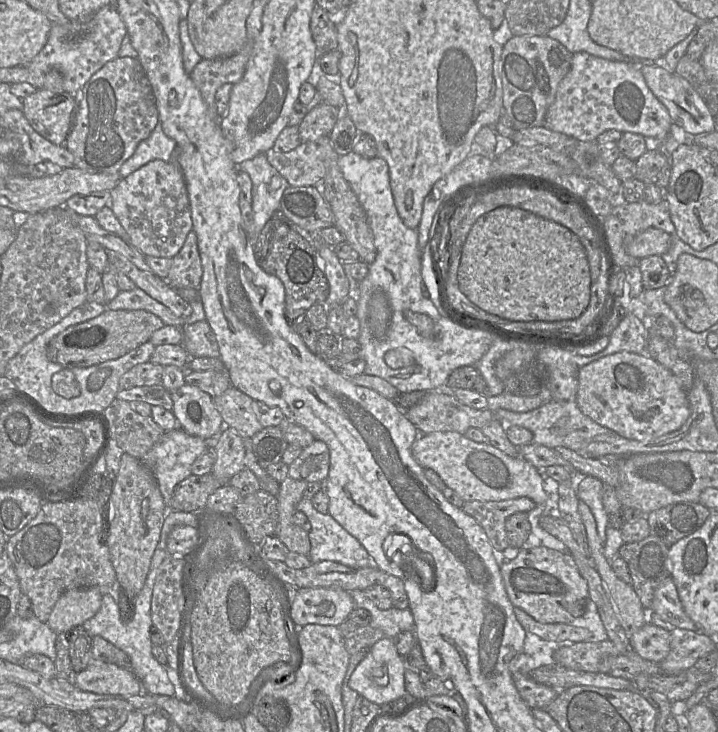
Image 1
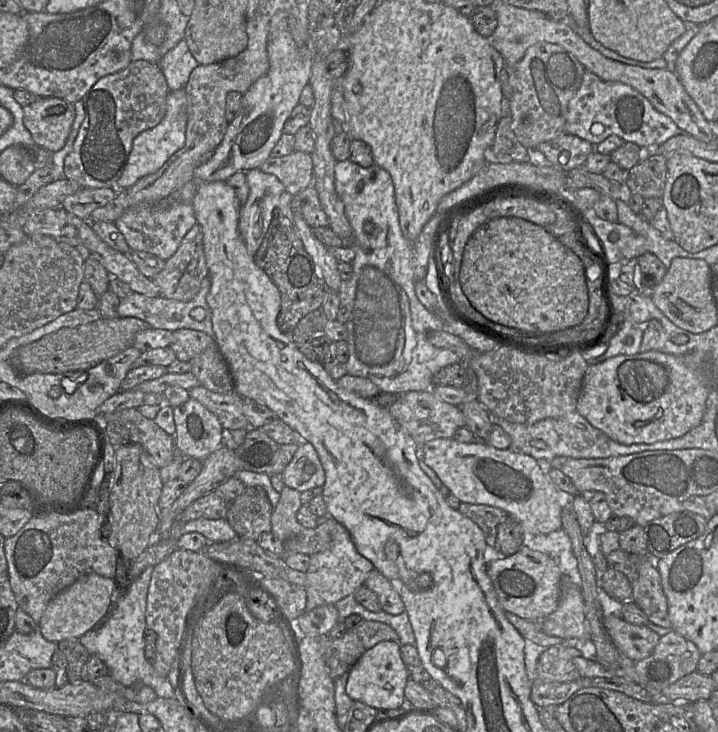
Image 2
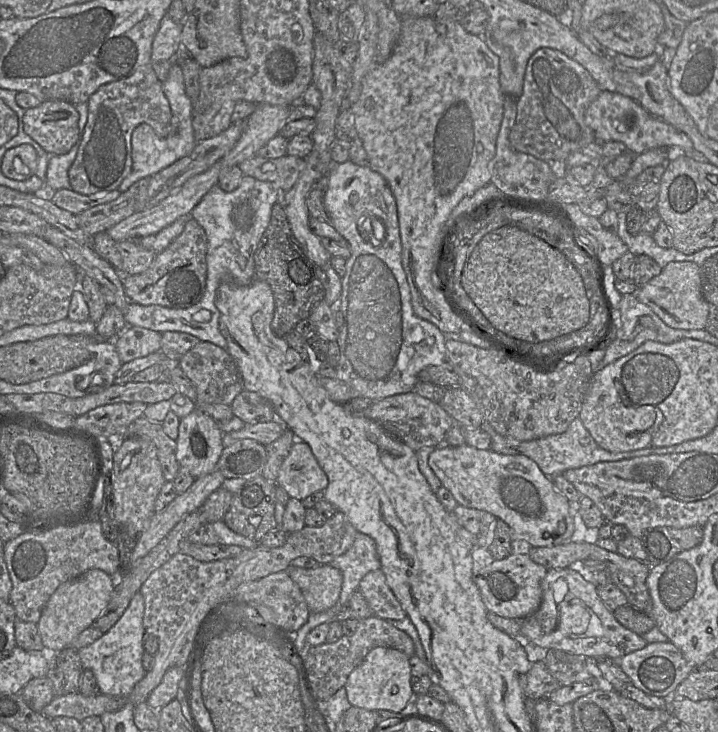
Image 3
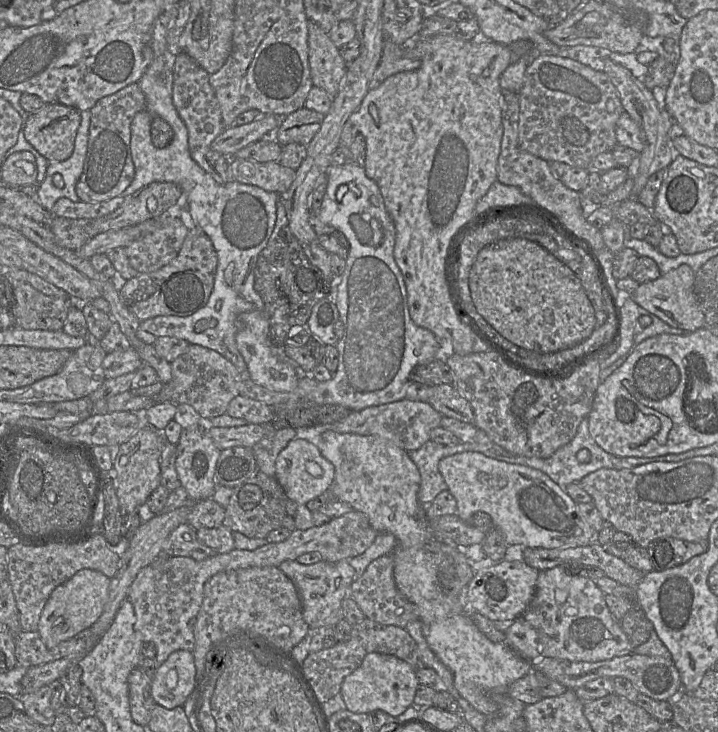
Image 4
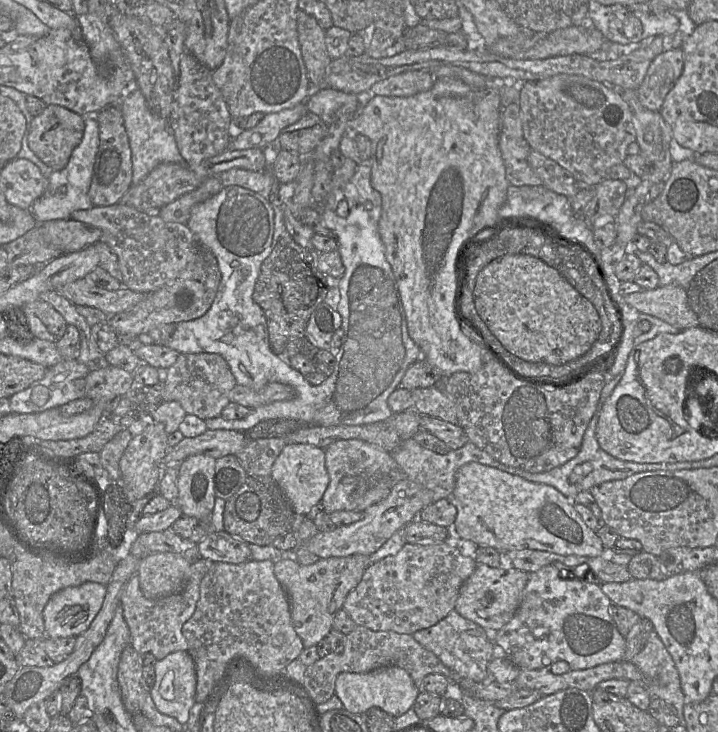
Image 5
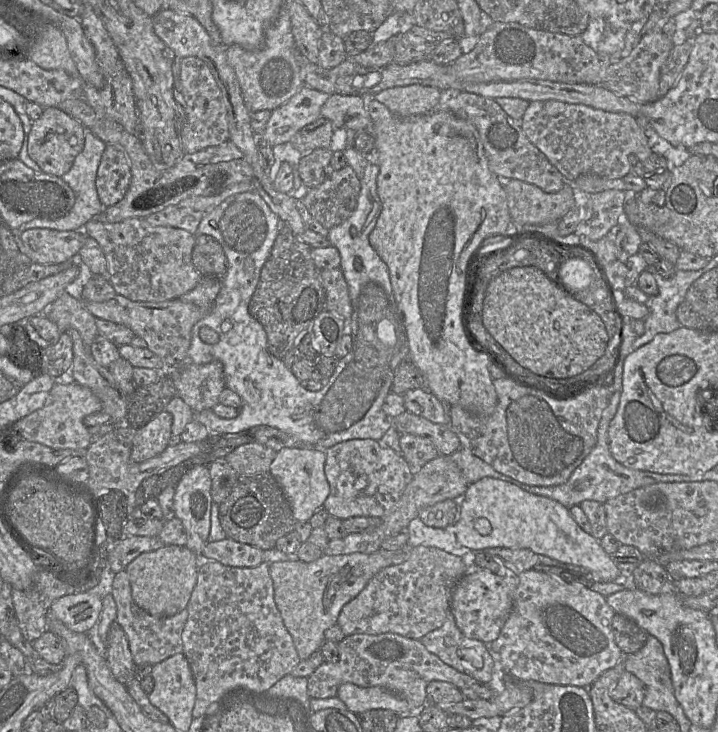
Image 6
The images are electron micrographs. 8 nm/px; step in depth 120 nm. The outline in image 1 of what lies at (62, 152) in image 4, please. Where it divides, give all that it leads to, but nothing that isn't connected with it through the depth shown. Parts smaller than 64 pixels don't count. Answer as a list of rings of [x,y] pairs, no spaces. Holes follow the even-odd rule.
[[[37,89],[23,99],[23,113],[38,134],[55,145],[64,145],[76,105],[73,94]]]

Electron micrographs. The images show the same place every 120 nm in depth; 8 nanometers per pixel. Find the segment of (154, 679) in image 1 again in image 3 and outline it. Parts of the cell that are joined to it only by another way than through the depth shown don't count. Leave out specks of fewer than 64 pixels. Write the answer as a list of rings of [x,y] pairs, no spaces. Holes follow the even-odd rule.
[[[138,591],[118,621],[99,639],[78,650],[83,670],[91,670],[96,678],[99,691],[111,696],[129,696],[135,685],[146,674],[142,666],[144,653],[142,625],[144,614],[144,598]]]

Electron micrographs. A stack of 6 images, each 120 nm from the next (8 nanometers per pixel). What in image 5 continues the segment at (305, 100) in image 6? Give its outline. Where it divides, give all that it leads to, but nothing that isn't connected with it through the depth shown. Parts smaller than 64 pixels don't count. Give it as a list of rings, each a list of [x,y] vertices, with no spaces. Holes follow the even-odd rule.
[[[302,102],[292,108],[265,114],[264,118],[251,129],[238,130],[234,126],[228,149],[264,149],[278,139],[284,128],[296,123],[307,112],[305,103]]]

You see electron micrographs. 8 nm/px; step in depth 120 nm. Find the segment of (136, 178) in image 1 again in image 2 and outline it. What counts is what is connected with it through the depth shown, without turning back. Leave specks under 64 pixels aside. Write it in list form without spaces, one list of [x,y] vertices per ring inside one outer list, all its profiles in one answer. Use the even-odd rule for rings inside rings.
[[[140,204],[128,209],[115,222],[133,251],[147,252],[166,261],[177,251],[183,237],[196,224],[192,204]]]

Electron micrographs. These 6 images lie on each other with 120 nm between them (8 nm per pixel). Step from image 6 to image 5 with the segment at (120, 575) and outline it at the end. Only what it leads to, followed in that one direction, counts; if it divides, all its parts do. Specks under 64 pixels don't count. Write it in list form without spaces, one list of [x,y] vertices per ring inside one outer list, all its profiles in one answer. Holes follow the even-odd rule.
[[[203,558],[193,562],[183,591],[158,599],[144,597],[137,573],[128,579],[121,592],[120,604],[130,631],[130,645],[138,654],[151,653],[159,661],[170,653],[187,651],[188,643],[182,633],[182,626],[195,612],[201,581],[213,564],[213,561]]]

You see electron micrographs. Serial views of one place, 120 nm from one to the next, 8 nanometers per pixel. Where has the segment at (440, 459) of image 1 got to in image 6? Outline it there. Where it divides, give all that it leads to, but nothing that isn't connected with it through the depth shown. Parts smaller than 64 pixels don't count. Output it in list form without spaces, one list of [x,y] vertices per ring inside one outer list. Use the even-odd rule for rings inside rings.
[[[484,477],[474,483],[469,484],[466,492],[462,496],[462,502],[458,510],[458,518],[457,518],[457,521],[455,522],[455,528],[456,528],[456,538],[458,543],[475,552],[479,552],[479,551],[483,551],[483,550],[487,550],[491,548],[529,549],[534,553],[548,556],[561,563],[564,563],[567,565],[574,565],[574,566],[578,566],[585,569],[592,575],[592,579],[594,582],[614,582],[620,576],[620,572],[617,568],[617,562],[612,558],[612,556],[610,556],[603,550],[599,540],[595,539],[590,534],[584,532],[579,527],[579,525],[573,519],[568,508],[566,508],[565,506],[563,506],[561,503],[559,503],[556,500],[553,500],[545,496],[537,495],[531,492],[527,492],[523,490],[522,488],[512,483],[506,482],[504,480],[491,478],[491,477]]]

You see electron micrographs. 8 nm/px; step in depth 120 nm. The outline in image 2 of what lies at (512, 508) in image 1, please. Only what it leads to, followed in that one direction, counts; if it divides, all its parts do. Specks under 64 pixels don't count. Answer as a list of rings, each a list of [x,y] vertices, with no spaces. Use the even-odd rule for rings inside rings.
[[[461,502],[458,511],[480,527],[487,545],[492,547],[496,544],[498,525],[510,517],[500,508],[482,504]]]

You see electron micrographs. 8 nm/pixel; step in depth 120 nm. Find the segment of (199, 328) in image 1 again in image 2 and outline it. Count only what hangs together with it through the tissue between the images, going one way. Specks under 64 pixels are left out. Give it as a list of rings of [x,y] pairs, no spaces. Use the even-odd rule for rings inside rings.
[[[179,329],[172,332],[169,346],[178,361],[190,361],[210,347],[217,347],[215,338],[208,334],[192,329]]]

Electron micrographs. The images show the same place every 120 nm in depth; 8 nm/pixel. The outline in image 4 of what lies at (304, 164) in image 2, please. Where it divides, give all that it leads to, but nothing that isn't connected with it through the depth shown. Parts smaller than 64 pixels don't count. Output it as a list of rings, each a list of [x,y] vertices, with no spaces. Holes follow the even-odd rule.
[[[241,158],[230,160],[232,180],[243,184],[258,186],[279,196],[291,186],[296,171],[276,162],[256,162]]]

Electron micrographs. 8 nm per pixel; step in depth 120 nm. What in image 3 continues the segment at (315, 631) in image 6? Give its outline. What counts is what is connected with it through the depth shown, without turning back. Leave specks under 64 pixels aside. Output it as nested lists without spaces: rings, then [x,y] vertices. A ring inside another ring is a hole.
[[[328,564],[306,569],[289,566],[286,572],[300,588],[311,613],[320,613],[335,605],[339,599],[343,575]]]

